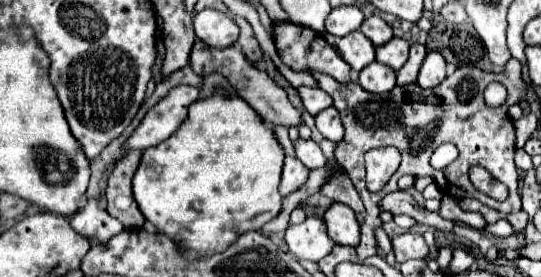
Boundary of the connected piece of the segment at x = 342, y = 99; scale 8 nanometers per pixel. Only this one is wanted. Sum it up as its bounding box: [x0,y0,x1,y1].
[311,59,525,261]

